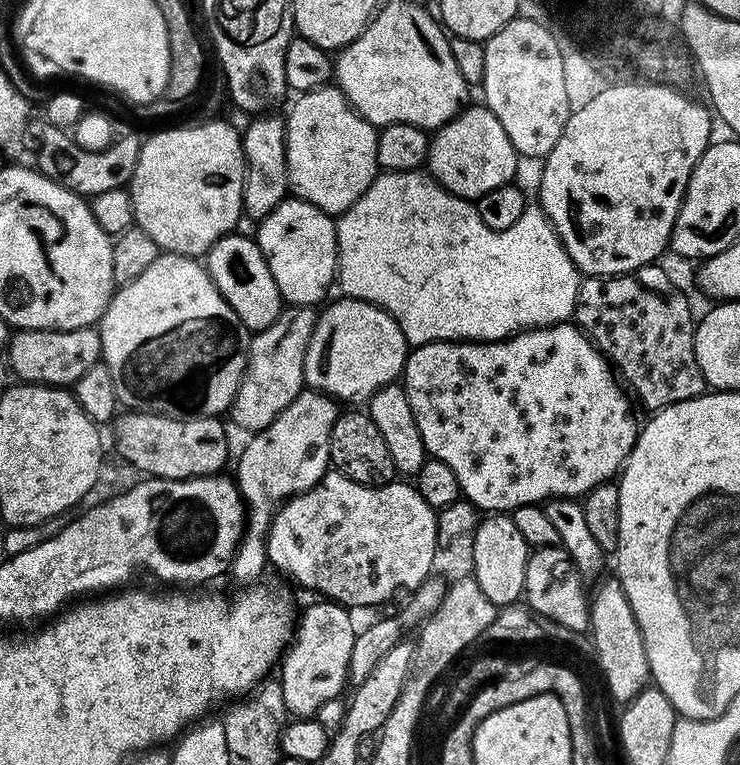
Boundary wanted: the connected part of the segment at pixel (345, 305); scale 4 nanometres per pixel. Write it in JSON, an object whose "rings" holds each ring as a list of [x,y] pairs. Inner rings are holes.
{"rings":[[[339,299],[316,317],[310,346],[306,346],[304,383],[340,402],[367,402],[382,386],[401,379],[410,345],[398,322],[386,310],[364,300]]]}

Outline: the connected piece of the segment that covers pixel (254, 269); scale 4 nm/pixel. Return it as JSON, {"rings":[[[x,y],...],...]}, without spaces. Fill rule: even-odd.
{"rings":[[[251,235],[223,236],[208,251],[206,267],[214,286],[222,294],[222,298],[238,314],[238,318],[248,327],[249,333],[255,334],[266,330],[278,318],[282,310],[282,301],[278,282],[274,282],[274,274],[270,274],[270,266]]]}

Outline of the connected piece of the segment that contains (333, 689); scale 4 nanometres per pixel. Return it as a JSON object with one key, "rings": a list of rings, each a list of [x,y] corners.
{"rings":[[[320,603],[324,604],[312,604],[301,616],[299,613],[294,639],[278,664],[282,698],[289,713],[296,718],[315,717],[316,711],[326,706],[326,702],[337,699],[348,684],[348,663],[358,631],[357,625],[352,625],[353,613],[342,604]]]}

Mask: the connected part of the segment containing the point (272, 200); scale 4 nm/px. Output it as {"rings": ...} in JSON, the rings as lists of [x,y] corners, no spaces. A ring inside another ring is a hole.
{"rings":[[[260,114],[248,124],[248,129],[243,129],[244,141],[244,212],[253,222],[263,220],[274,206],[278,206],[289,195],[288,171],[286,170],[286,134],[284,133],[285,117],[272,116],[276,114]]]}

